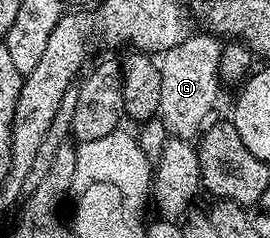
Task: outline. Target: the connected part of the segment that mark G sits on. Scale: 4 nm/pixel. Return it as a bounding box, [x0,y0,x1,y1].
[158,34,224,141]

